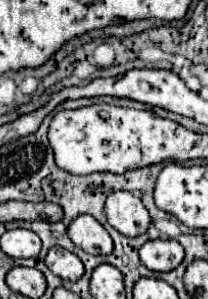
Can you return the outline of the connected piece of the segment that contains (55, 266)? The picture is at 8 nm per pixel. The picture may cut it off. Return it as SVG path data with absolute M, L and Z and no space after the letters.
M54 246L48 252L46 266L56 276L60 276L62 280L70 280L70 282L76 282L84 274L84 264L80 262L80 258L74 252L64 250L64 248L58 248L58 246Z

